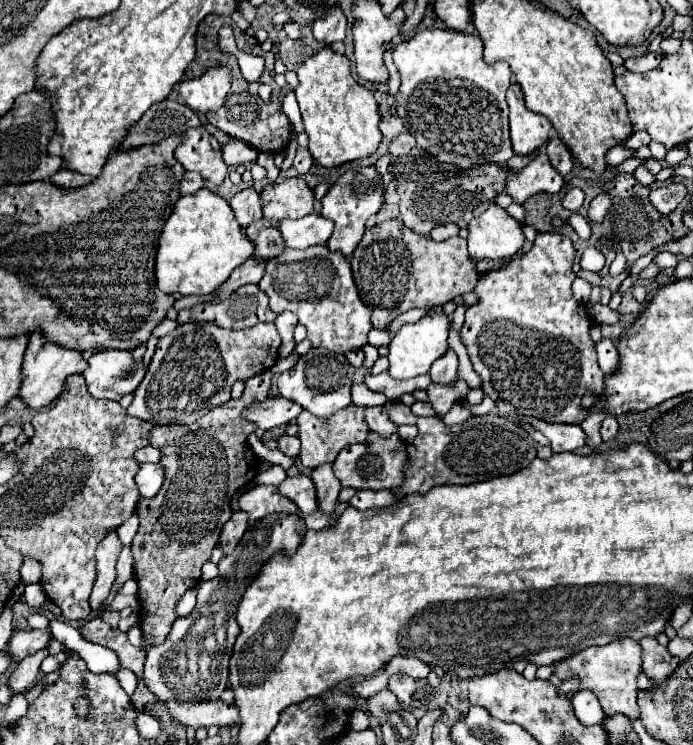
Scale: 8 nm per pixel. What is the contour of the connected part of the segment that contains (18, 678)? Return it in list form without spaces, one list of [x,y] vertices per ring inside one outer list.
[[[37,651],[35,655],[29,655],[27,659],[21,659],[15,669],[11,671],[9,679],[7,679],[7,685],[13,693],[25,693],[29,685],[35,683],[35,677],[37,677],[37,669],[41,665],[41,661],[47,657],[47,651]]]

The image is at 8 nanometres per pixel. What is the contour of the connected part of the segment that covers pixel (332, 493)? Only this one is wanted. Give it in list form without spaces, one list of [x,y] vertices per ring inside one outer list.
[[[323,465],[317,467],[315,471],[311,471],[311,481],[315,483],[315,491],[317,491],[317,503],[319,503],[319,511],[331,511],[331,507],[335,507],[339,491],[341,491],[341,483],[339,479],[333,475],[331,465]]]

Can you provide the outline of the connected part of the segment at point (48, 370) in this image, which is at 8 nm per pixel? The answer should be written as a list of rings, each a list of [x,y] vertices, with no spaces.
[[[33,331],[29,335],[29,343],[25,349],[23,357],[23,367],[21,367],[21,387],[19,387],[19,399],[29,407],[29,409],[43,409],[51,405],[55,399],[59,399],[65,391],[65,379],[73,373],[81,373],[87,369],[87,361],[81,351],[61,347],[59,343],[47,339],[41,331]]]

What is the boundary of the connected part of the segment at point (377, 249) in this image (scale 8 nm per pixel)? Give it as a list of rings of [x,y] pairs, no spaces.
[[[383,221],[365,229],[361,243],[351,257],[353,279],[361,301],[373,311],[373,327],[387,329],[387,325],[401,313],[421,307],[431,309],[445,305],[457,295],[475,289],[479,273],[469,261],[467,241],[451,237],[443,243],[427,235],[415,235],[401,221]]]

